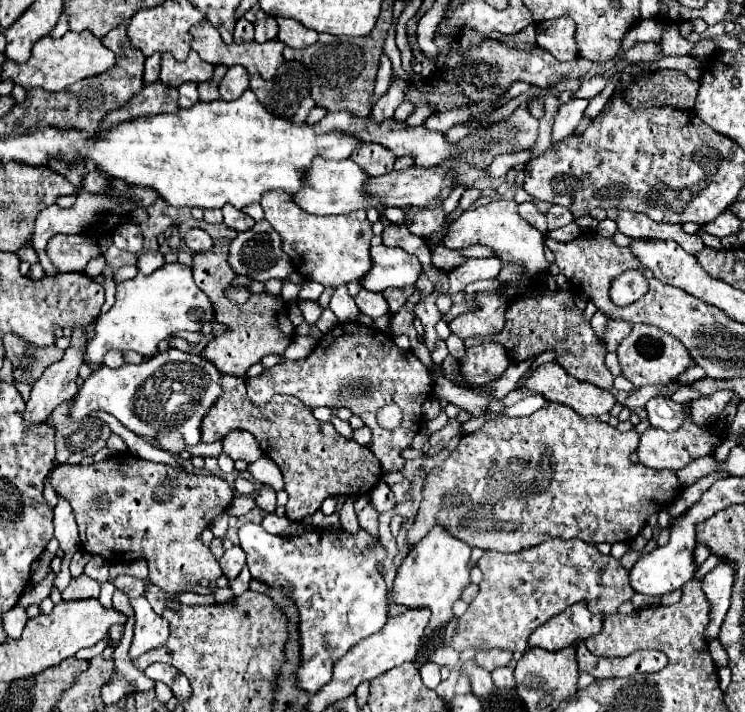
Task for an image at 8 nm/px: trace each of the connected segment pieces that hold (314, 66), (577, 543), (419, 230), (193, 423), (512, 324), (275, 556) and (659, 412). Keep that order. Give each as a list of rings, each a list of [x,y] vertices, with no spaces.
[[[379,18],[371,34],[361,38],[319,34],[319,42],[315,42],[313,46],[303,50],[293,50],[287,46],[283,50],[283,56],[285,60],[299,60],[305,66],[309,66],[309,72],[313,74],[311,98],[315,100],[317,106],[323,106],[329,112],[349,110],[357,116],[371,116],[371,110],[373,110],[371,96],[373,96],[375,78],[379,70],[379,56],[383,54],[383,44],[385,44],[389,26],[391,26],[391,18],[385,18],[385,20]]]
[[[549,538],[539,546],[511,554],[485,550],[477,566],[483,572],[479,594],[457,620],[457,630],[451,636],[451,648],[457,652],[483,644],[487,648],[523,652],[533,630],[573,602],[587,600],[593,612],[615,614],[619,604],[633,596],[629,574],[621,562],[613,556],[603,556],[597,546],[579,538]]]
[[[441,204],[423,208],[413,220],[411,220],[411,232],[427,238],[433,232],[439,232],[439,228],[445,224],[445,212],[441,210]]]
[[[169,346],[153,358],[137,366],[125,364],[117,370],[101,366],[87,378],[73,398],[73,418],[85,418],[93,410],[103,410],[115,416],[125,428],[141,438],[157,438],[163,432],[177,430],[187,446],[201,442],[201,422],[221,396],[221,372],[201,354],[181,352]]]
[[[559,290],[555,294],[529,292],[511,302],[505,310],[505,328],[497,334],[487,336],[491,342],[499,342],[505,346],[507,354],[513,362],[529,360],[545,350],[557,352],[557,362],[581,382],[591,382],[599,388],[613,386],[613,374],[605,366],[605,344],[597,338],[591,328],[591,322],[585,320],[581,308],[575,306],[575,296],[571,290]]]
[[[247,522],[239,528],[239,544],[247,554],[247,566],[251,576],[269,584],[281,586],[297,604],[301,618],[301,670],[299,670],[299,686],[309,690],[311,694],[319,692],[333,676],[333,666],[341,660],[359,640],[379,632],[389,620],[389,590],[385,586],[383,576],[379,574],[379,566],[387,560],[387,548],[381,540],[367,530],[359,528],[359,532],[349,534],[343,528],[337,530],[311,530],[301,536],[275,536],[265,532],[261,524]]]
[[[657,396],[647,402],[647,418],[651,426],[663,428],[663,430],[677,430],[685,418],[683,406],[671,402],[669,398]]]

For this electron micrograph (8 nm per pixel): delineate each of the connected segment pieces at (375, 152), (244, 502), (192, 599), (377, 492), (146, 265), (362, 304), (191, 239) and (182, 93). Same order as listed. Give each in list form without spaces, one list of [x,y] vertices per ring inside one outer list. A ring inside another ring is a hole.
[[[367,142],[353,152],[353,162],[357,162],[363,170],[369,170],[369,176],[389,174],[395,166],[395,156],[381,144]]]
[[[237,496],[233,498],[233,502],[229,505],[226,513],[229,516],[240,517],[247,514],[251,508],[255,508],[255,500],[253,498],[245,498],[245,496]]]
[[[192,592],[179,595],[178,600],[181,602],[181,604],[188,606],[215,603],[215,598],[212,594],[201,595]]]
[[[379,482],[371,490],[371,502],[377,508],[377,512],[389,512],[389,510],[395,508],[395,496],[393,496],[391,488],[385,482]]]
[[[141,252],[141,254],[137,254],[137,270],[141,272],[141,274],[151,274],[151,272],[155,272],[161,264],[165,264],[165,260],[163,260],[163,254],[161,252]]]
[[[361,288],[359,294],[355,296],[355,302],[357,302],[361,314],[365,314],[373,320],[383,314],[389,314],[389,304],[381,292],[369,292],[367,288]]]
[[[191,228],[191,230],[187,230],[187,234],[185,234],[185,246],[191,250],[191,252],[201,252],[201,250],[207,250],[209,246],[213,246],[213,240],[211,240],[211,236],[205,232],[205,230],[201,230],[201,228]]]
[[[185,82],[179,86],[179,106],[181,108],[191,108],[199,102],[199,92],[195,82]]]

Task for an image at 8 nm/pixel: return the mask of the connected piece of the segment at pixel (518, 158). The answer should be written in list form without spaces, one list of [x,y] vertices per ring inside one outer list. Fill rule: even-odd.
[[[525,150],[525,152],[517,152],[517,154],[501,154],[497,156],[491,166],[489,166],[489,174],[493,178],[501,178],[509,172],[509,168],[513,166],[519,166],[519,164],[527,164],[531,160],[531,152]]]

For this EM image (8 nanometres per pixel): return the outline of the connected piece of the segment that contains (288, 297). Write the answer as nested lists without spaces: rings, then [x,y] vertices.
[[[284,281],[280,295],[282,296],[285,304],[289,305],[297,299],[299,291],[299,286],[288,281]]]

